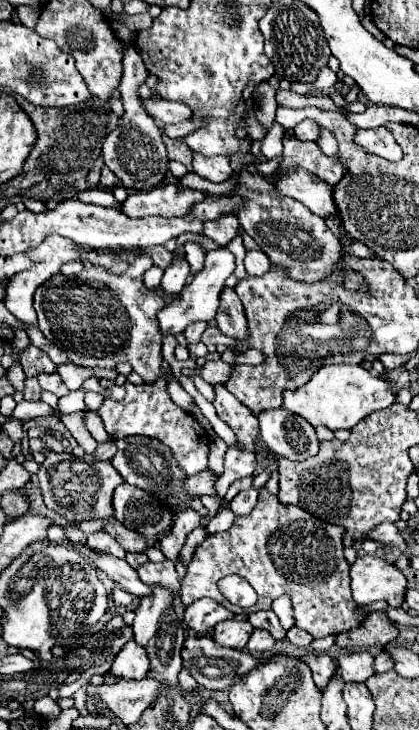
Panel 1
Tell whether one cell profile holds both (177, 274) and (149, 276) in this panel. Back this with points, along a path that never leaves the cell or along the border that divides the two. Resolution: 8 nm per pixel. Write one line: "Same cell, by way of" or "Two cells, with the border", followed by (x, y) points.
Two cells, with the border (158, 292), (164, 274), (164, 270)

